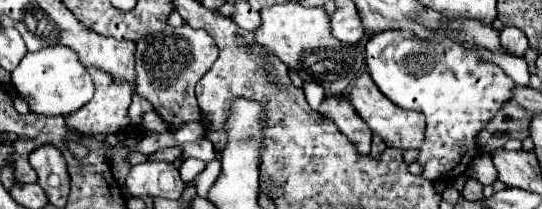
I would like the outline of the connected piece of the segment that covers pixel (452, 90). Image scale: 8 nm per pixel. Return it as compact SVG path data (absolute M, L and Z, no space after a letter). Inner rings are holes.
M377 33L377 37L367 41L365 59L371 79L389 101L401 109L413 109L425 115L427 131L423 147L419 149L417 163L423 167L421 175L429 181L441 177L451 179L465 173L467 165L477 155L477 133L501 107L501 101L509 97L509 89L515 85L505 73L501 73L501 69L473 57L473 53L465 53L459 45L429 45L429 41L417 41L417 37L411 33Z

